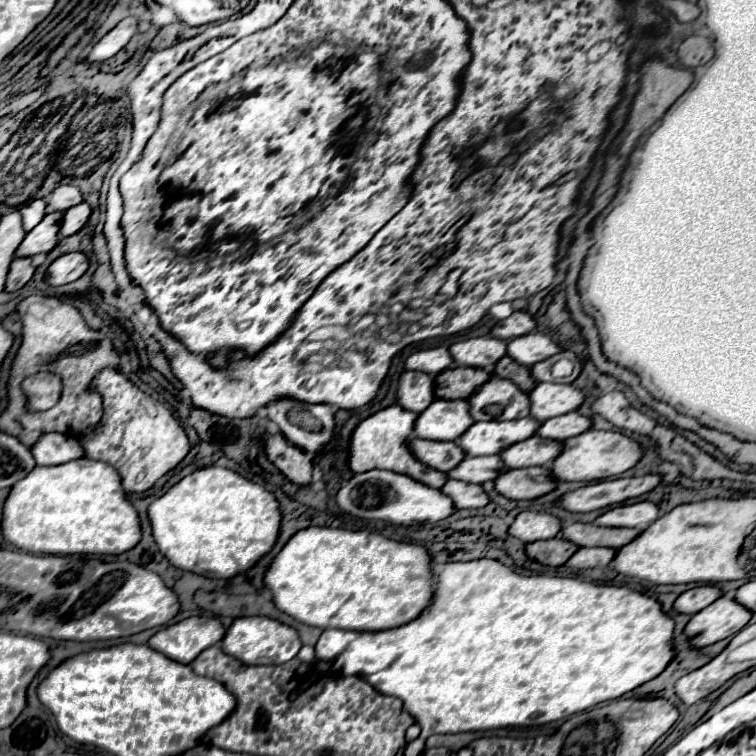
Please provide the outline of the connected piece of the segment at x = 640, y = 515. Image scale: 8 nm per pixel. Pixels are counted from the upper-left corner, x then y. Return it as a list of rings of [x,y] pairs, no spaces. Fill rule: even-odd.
[[[652,502],[624,504],[600,514],[594,524],[612,526],[612,528],[646,528],[660,516],[658,506]]]

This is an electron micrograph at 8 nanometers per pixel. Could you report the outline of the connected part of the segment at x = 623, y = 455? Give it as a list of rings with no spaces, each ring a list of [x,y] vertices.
[[[586,430],[574,438],[568,438],[562,442],[562,452],[554,458],[550,472],[558,482],[592,482],[592,480],[604,480],[616,474],[622,474],[630,470],[638,460],[642,452],[640,446],[612,430]]]

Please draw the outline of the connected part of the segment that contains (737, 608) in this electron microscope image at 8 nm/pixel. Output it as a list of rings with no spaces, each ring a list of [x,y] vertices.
[[[724,596],[714,604],[694,614],[684,634],[694,650],[702,650],[720,640],[732,638],[752,620],[752,612],[742,608],[736,600]]]

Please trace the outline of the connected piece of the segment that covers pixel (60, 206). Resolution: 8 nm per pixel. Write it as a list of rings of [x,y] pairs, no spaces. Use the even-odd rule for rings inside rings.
[[[62,184],[52,194],[46,196],[48,212],[52,212],[52,210],[64,212],[66,208],[70,208],[70,206],[74,206],[78,202],[82,202],[82,194],[80,194],[80,190],[76,186],[70,186],[70,184]]]

